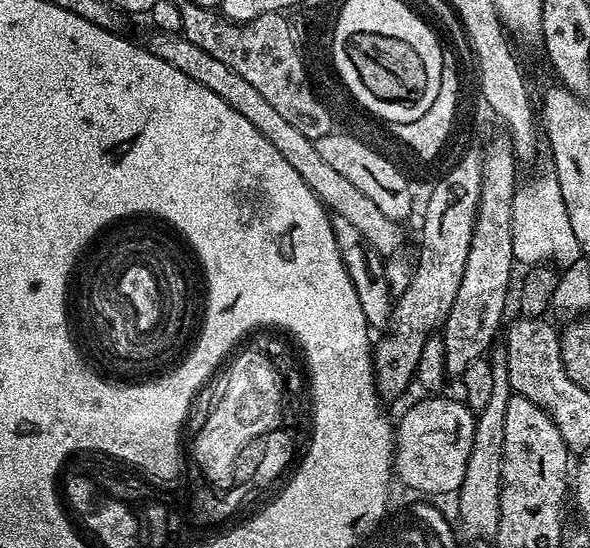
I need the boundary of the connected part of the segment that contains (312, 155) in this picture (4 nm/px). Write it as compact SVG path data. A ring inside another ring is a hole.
M153 31L151 35L152 41L147 41L146 44L148 51L170 62L170 66L178 66L178 70L182 70L186 78L202 82L202 86L218 94L218 98L222 98L226 106L234 106L234 110L238 110L238 114L242 114L242 118L246 118L246 122L250 122L250 126L254 126L258 134L265 136L270 146L274 146L274 150L278 150L278 154L282 154L282 158L286 158L286 162L290 162L290 166L294 166L298 174L302 174L306 186L310 186L312 193L324 205L332 212L342 214L342 218L347 218L353 226L358 226L358 234L362 234L364 241L380 253L381 257L387 258L403 249L400 247L404 244L405 225L399 220L386 218L386 214L382 214L382 210L378 210L378 206L374 206L374 202L370 202L370 198L366 198L366 194L362 194L358 186L352 185L349 180L342 178L342 174L338 174L338 170L332 169L318 155L316 141L306 138L302 130L290 126L290 122L286 122L286 118L282 118L282 114L278 114L278 110L274 110L274 106L270 106L270 102L266 102L266 98L262 98L262 94L258 94L258 90L250 86L250 82L246 82L246 78L242 78L241 74L235 73L225 63L218 62L214 54L206 54L202 46L194 46L194 42L190 42L183 34Z

